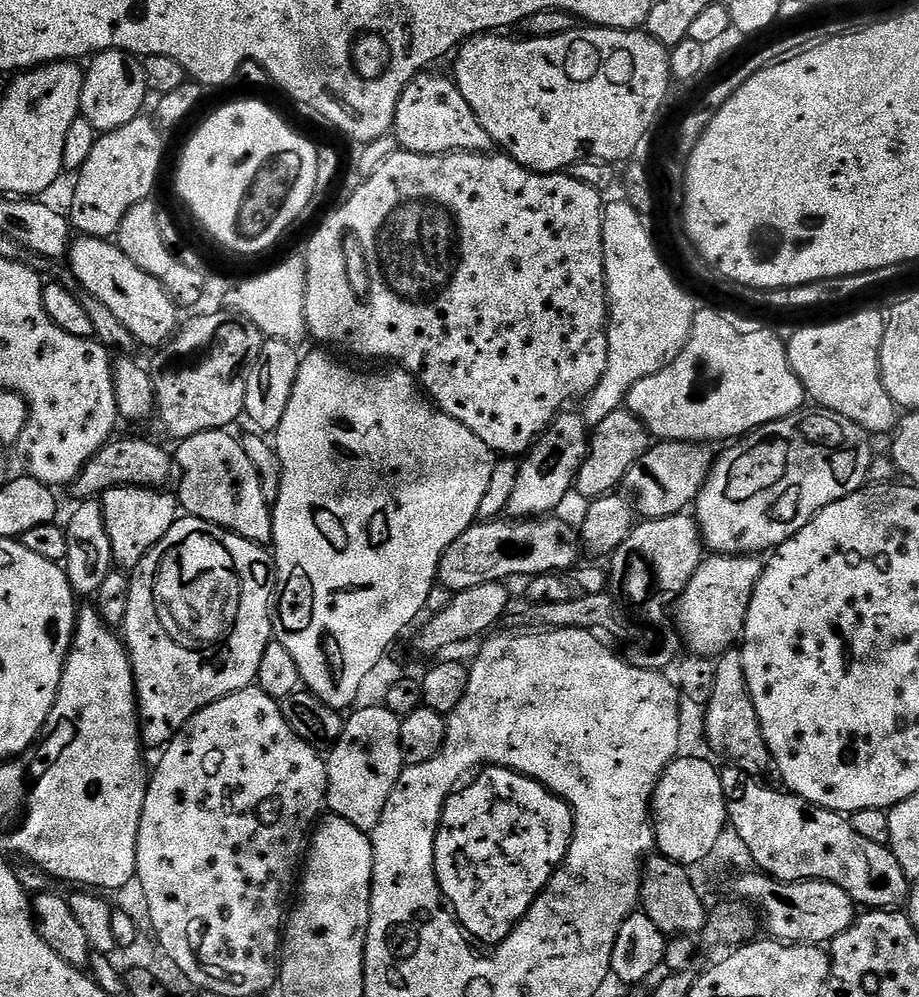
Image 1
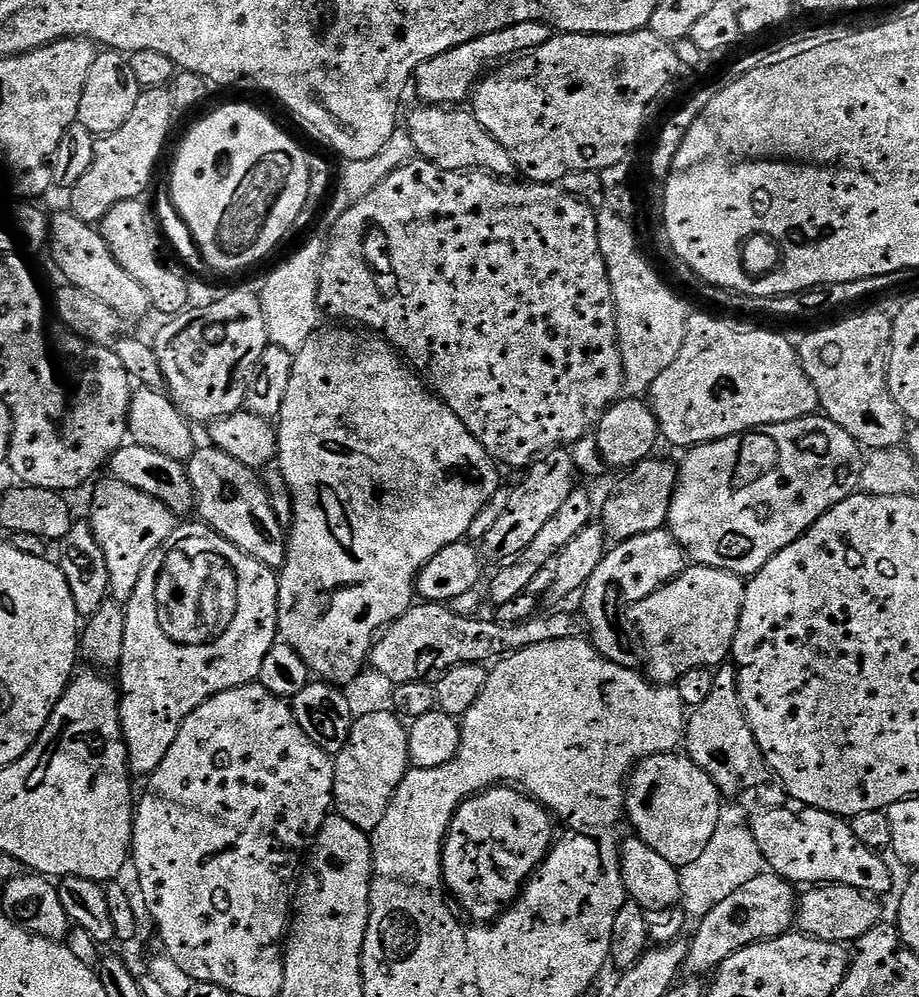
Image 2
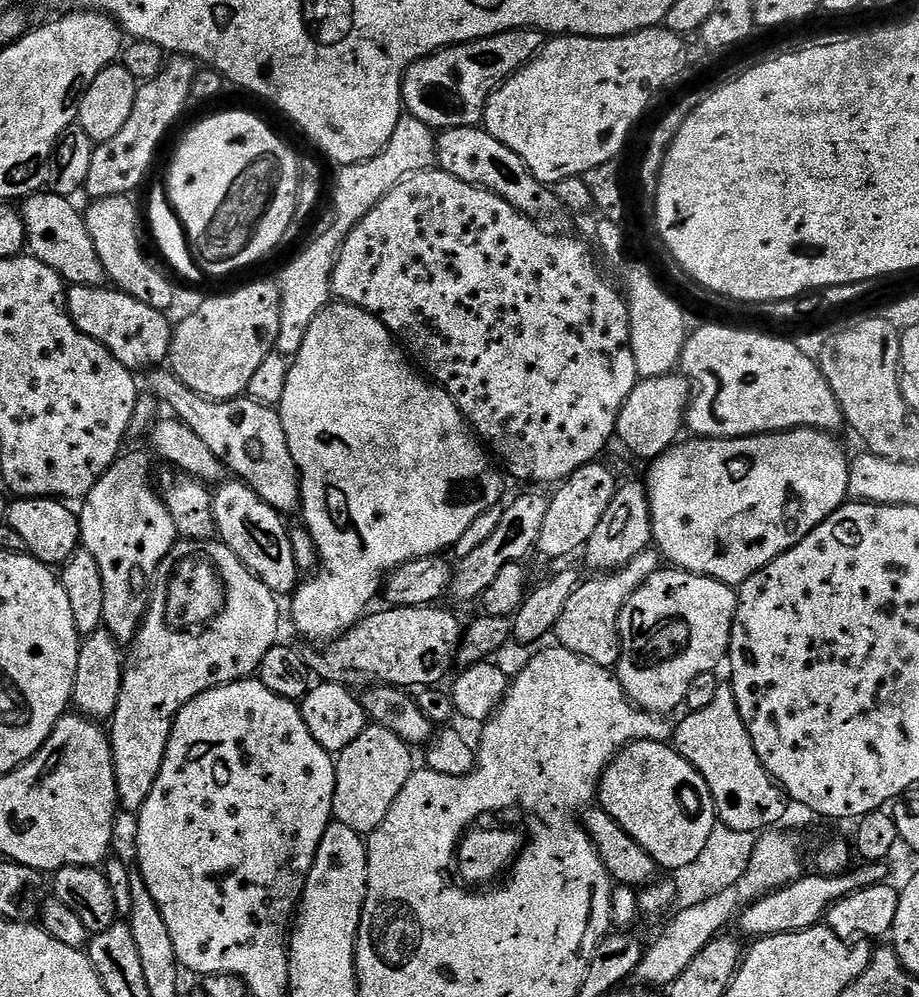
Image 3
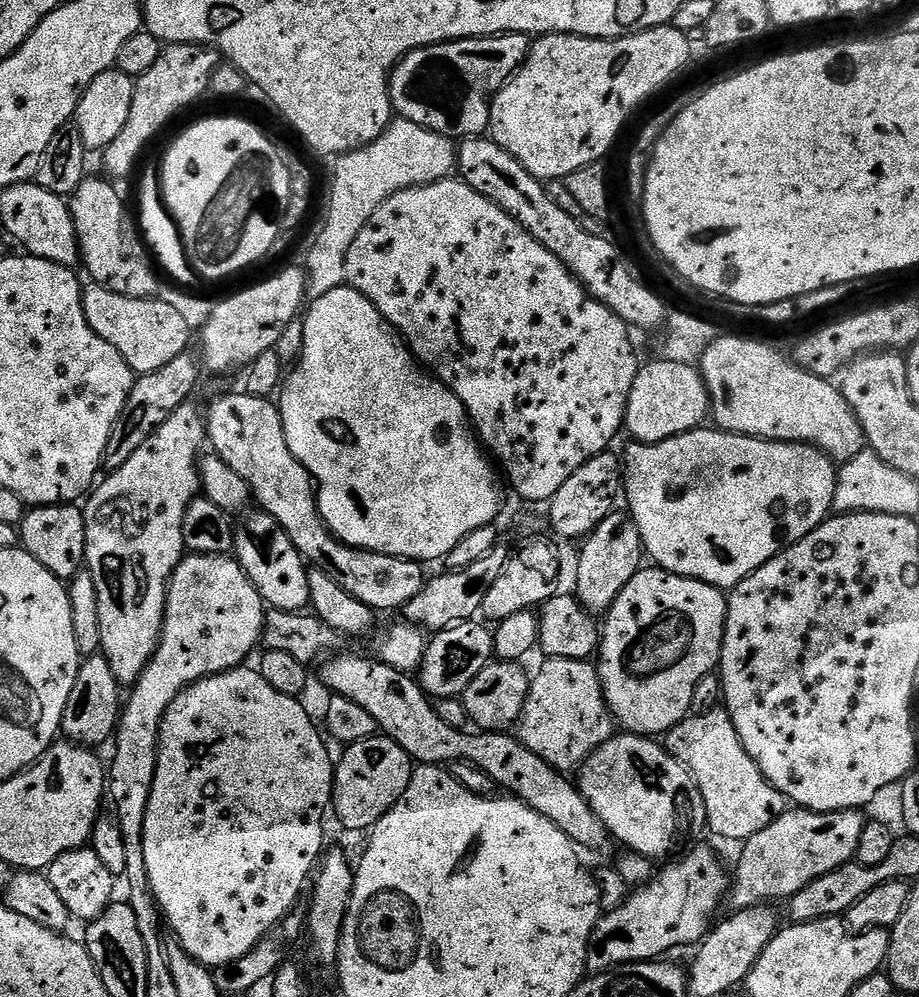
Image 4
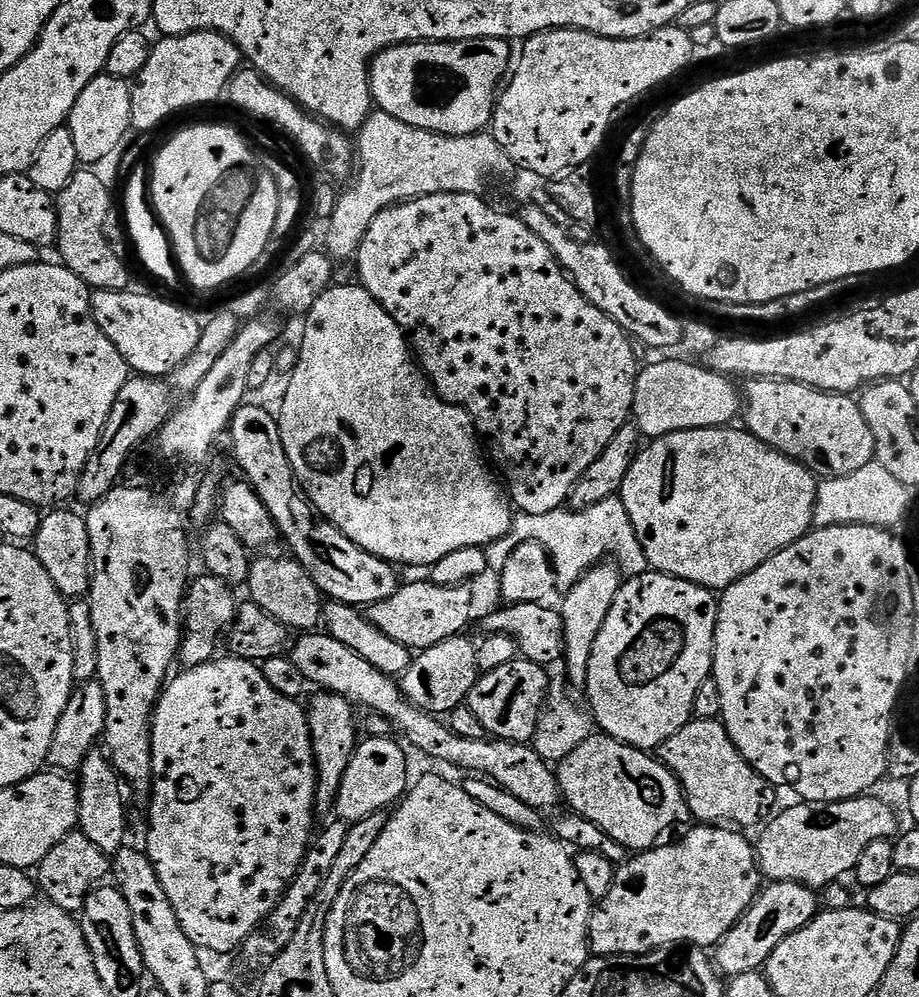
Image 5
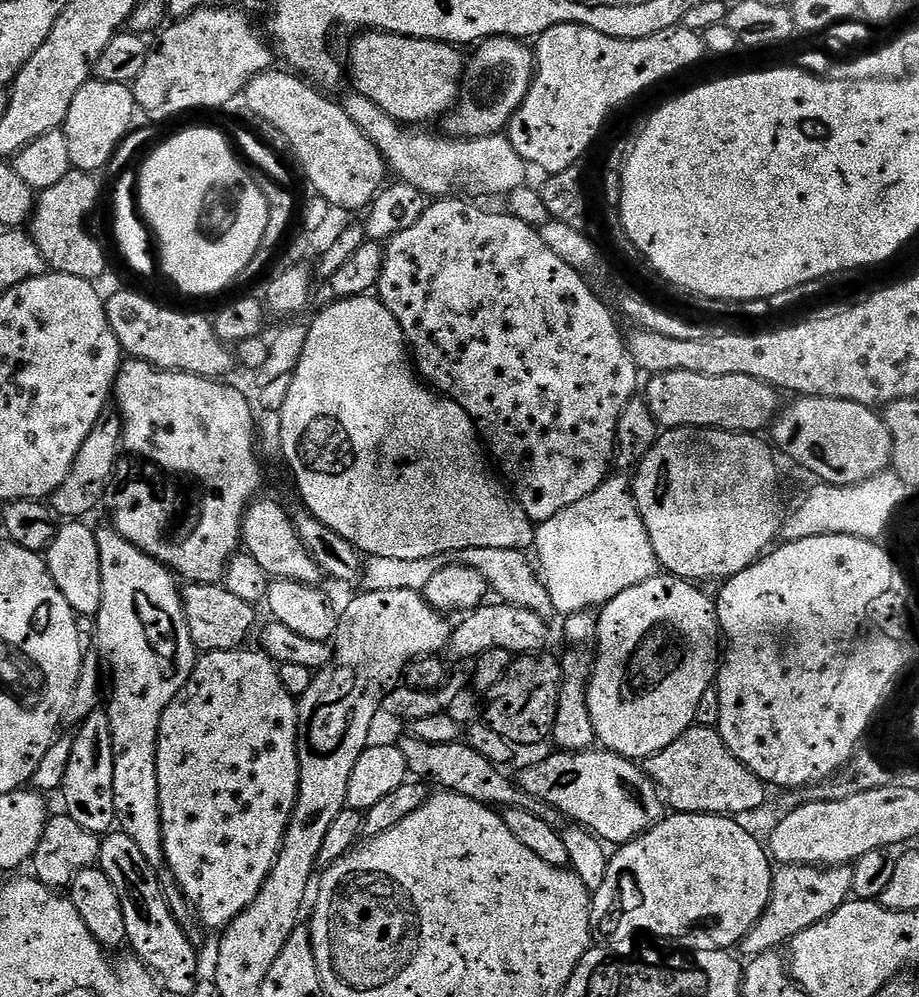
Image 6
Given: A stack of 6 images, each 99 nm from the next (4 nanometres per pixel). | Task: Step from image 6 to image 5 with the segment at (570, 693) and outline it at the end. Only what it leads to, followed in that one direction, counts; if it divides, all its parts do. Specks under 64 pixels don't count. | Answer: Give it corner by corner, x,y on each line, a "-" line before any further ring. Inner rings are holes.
597,562
585,572
584,577
579,580
572,588
567,589
563,593
564,601
558,604
558,611
562,622
564,623
564,655
562,657
562,665
568,671
567,683
574,687
583,689
588,683
588,667
592,661
593,652
597,651
598,645
596,639
602,630
602,626
606,622
606,614
610,614
610,606
614,606
614,598
618,594
622,583
622,573
615,563

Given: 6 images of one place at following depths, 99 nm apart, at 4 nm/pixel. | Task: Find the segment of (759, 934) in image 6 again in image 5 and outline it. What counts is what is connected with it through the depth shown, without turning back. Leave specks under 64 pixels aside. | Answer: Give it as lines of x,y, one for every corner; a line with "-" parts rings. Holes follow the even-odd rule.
777,880
761,887
760,893
746,910
746,914
742,914
740,921
721,938
719,944
715,945
714,964
721,977
731,978
738,974
761,971
778,942
802,930
802,926
810,923
821,908
817,889
807,888
805,884

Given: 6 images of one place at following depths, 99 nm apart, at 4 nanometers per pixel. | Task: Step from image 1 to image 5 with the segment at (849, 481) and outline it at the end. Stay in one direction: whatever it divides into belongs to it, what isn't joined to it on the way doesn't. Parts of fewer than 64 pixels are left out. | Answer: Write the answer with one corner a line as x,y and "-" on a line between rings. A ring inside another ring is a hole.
725,426
723,428
699,428
685,432
671,432
665,436
657,436
637,453
634,463
627,471
626,479
620,488
620,498
626,506
627,516
635,528
635,536
643,546
644,556
649,562
649,567
667,576
682,578
686,582
694,582
703,588
723,590
738,582
746,574
758,570
762,562
766,562
774,554
784,548
789,548
798,542
813,527
816,489
818,485
817,473
805,464
791,460
786,454
774,450
769,444
764,444
758,437
740,426

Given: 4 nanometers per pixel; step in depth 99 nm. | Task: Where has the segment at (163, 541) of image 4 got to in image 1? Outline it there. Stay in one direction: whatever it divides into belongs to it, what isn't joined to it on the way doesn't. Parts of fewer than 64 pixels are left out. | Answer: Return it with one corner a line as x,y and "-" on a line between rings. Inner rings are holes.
121,486
111,488
102,497
106,533
110,538
112,559
121,569
135,570
146,558
146,554
164,537
166,530
178,519
178,500
168,490
133,488

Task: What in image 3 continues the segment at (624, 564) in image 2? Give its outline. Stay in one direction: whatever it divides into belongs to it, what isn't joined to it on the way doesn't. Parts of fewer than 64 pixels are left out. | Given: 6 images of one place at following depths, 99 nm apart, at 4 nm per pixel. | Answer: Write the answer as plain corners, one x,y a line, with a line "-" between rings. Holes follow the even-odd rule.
649,550
638,554
623,568
617,568
611,574
593,575
593,580
585,579
576,585
574,594
566,602
566,610
554,629
555,643
579,656
585,656
590,662
609,670
615,669
620,660
620,615
634,590
650,578
662,566
659,551

